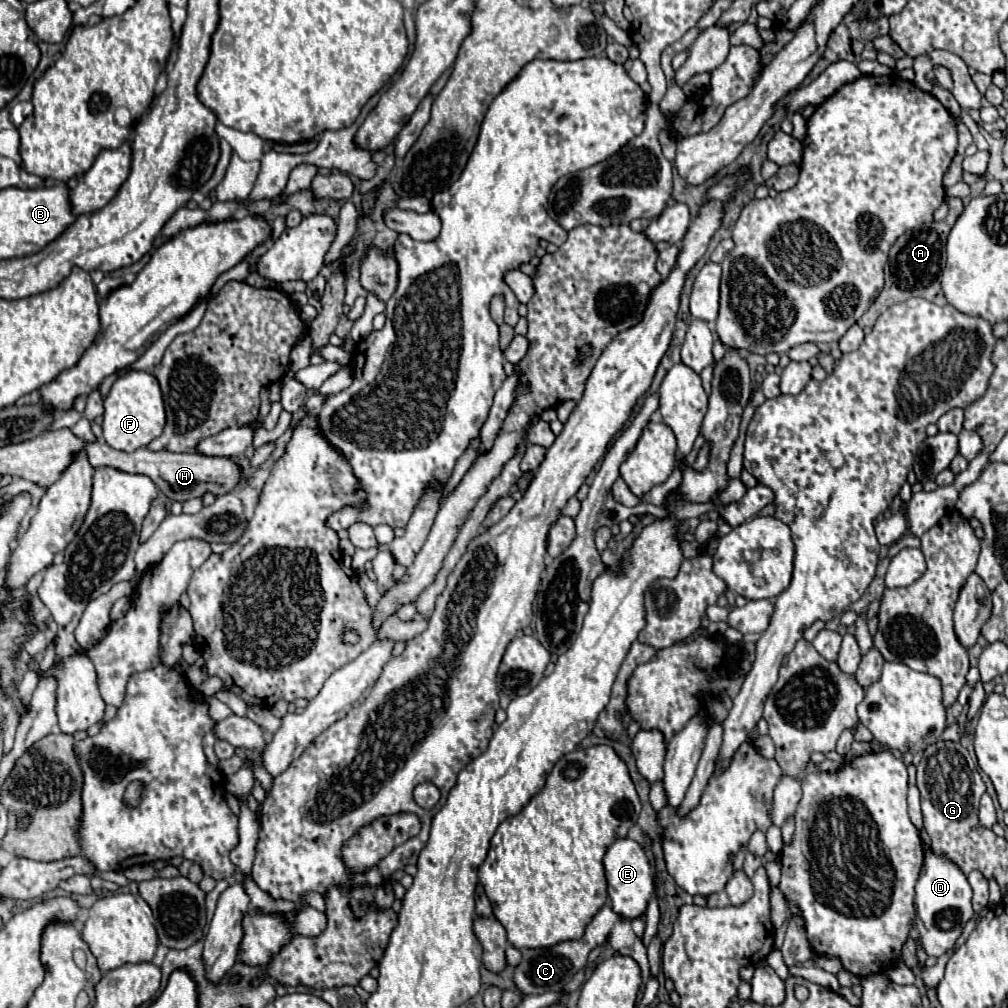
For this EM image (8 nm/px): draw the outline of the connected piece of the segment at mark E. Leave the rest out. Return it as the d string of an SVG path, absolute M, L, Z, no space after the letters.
M619 838L609 846L609 850L603 858L603 866L605 866L605 878L607 878L607 894L613 902L613 910L619 916L625 916L629 920L641 916L655 890L649 858L647 858L643 846L631 838Z

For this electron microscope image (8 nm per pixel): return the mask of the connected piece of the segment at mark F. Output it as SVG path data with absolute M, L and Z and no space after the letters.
M129 372L117 378L103 406L103 436L105 442L115 450L133 452L137 448L145 448L165 428L165 404L159 390L159 382L149 372Z

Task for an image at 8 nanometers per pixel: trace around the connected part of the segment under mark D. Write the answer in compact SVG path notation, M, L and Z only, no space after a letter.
M927 850L915 892L917 892L915 894L915 910L917 910L919 936L923 940L925 952L929 956L939 958L941 954L945 954L947 950L953 948L963 926L975 914L971 908L971 886L969 886L965 874L951 860Z

